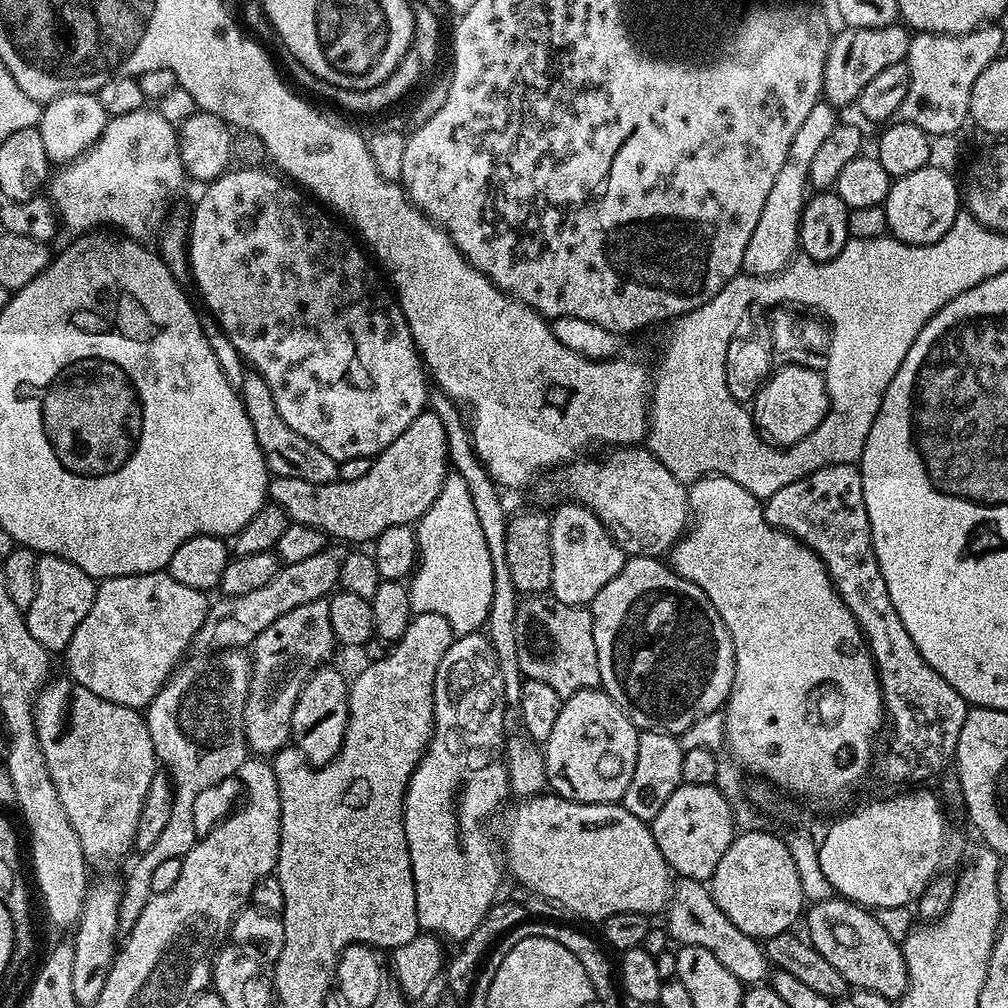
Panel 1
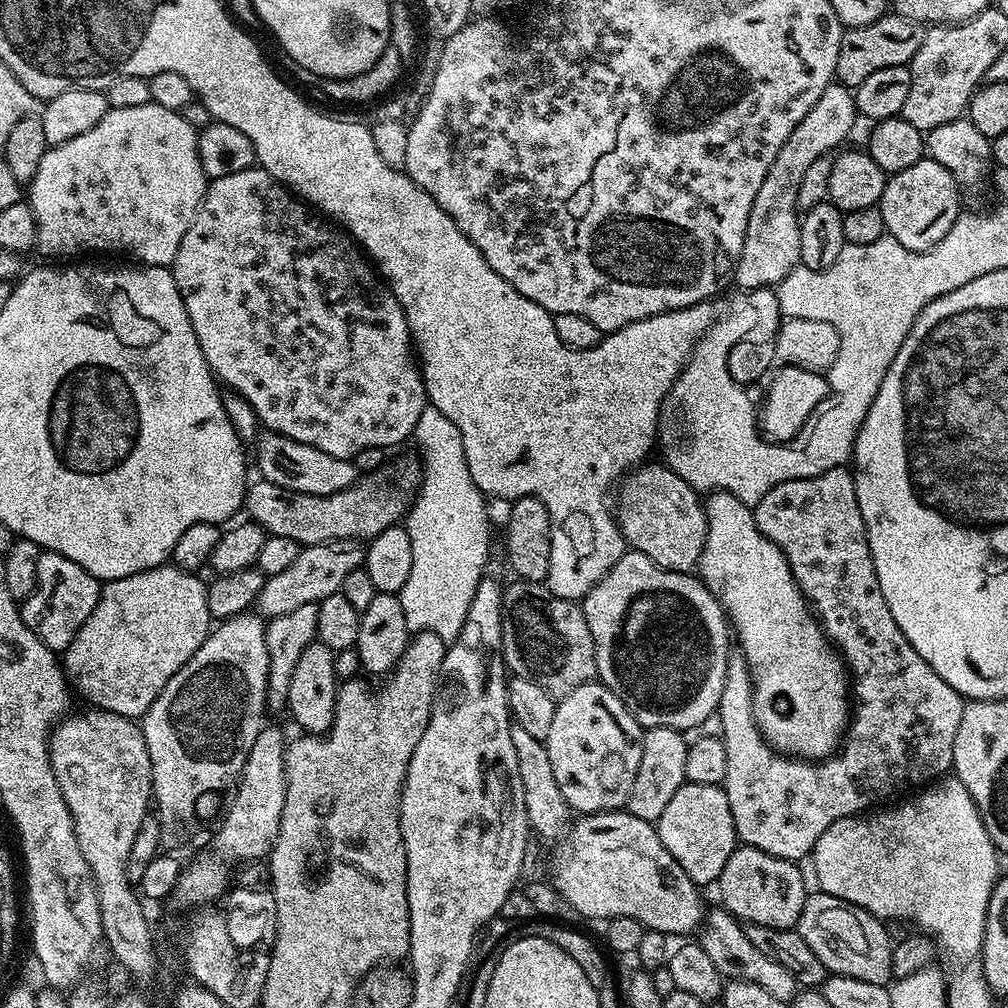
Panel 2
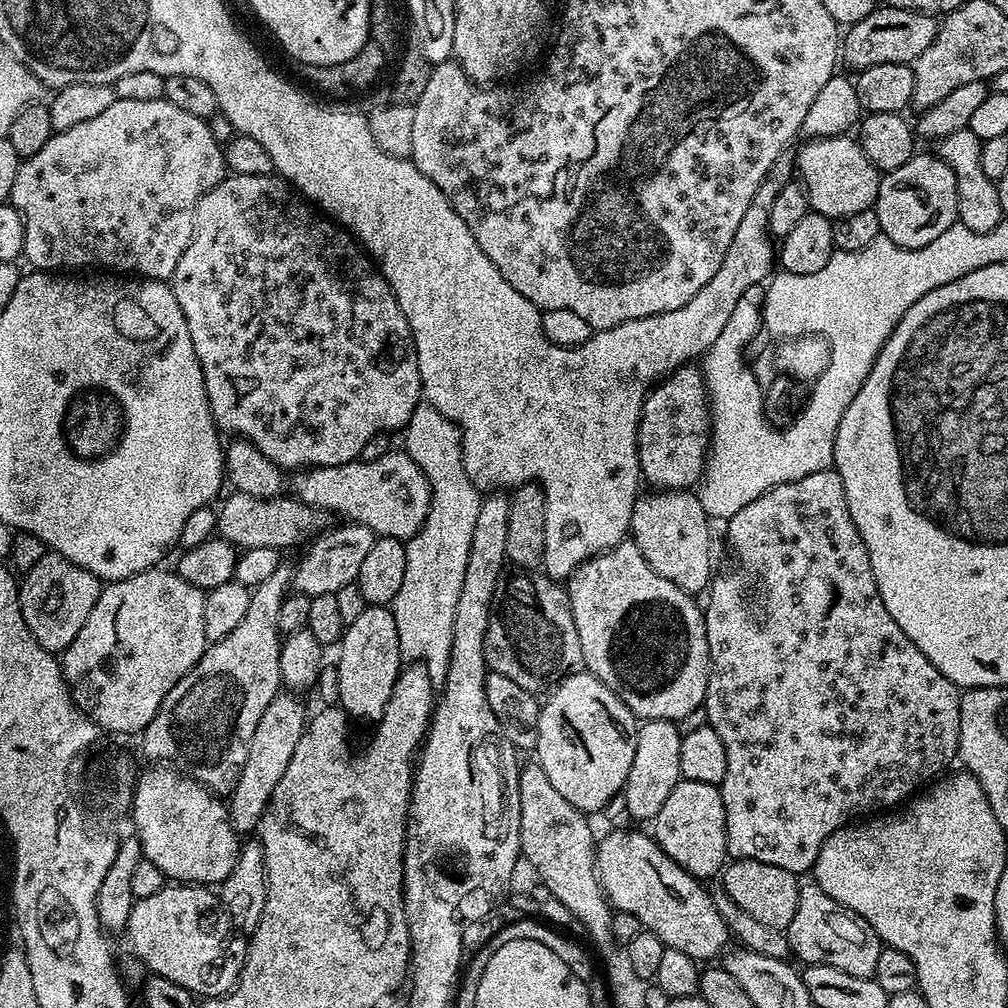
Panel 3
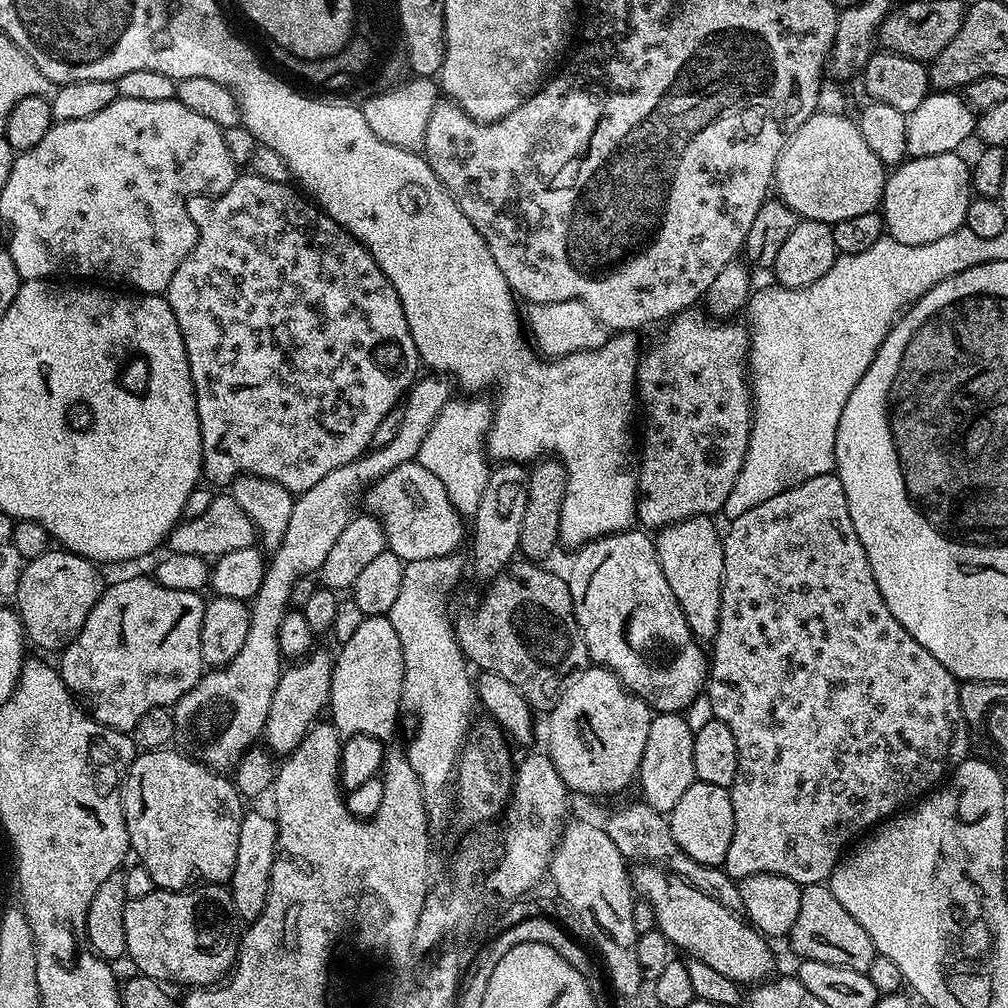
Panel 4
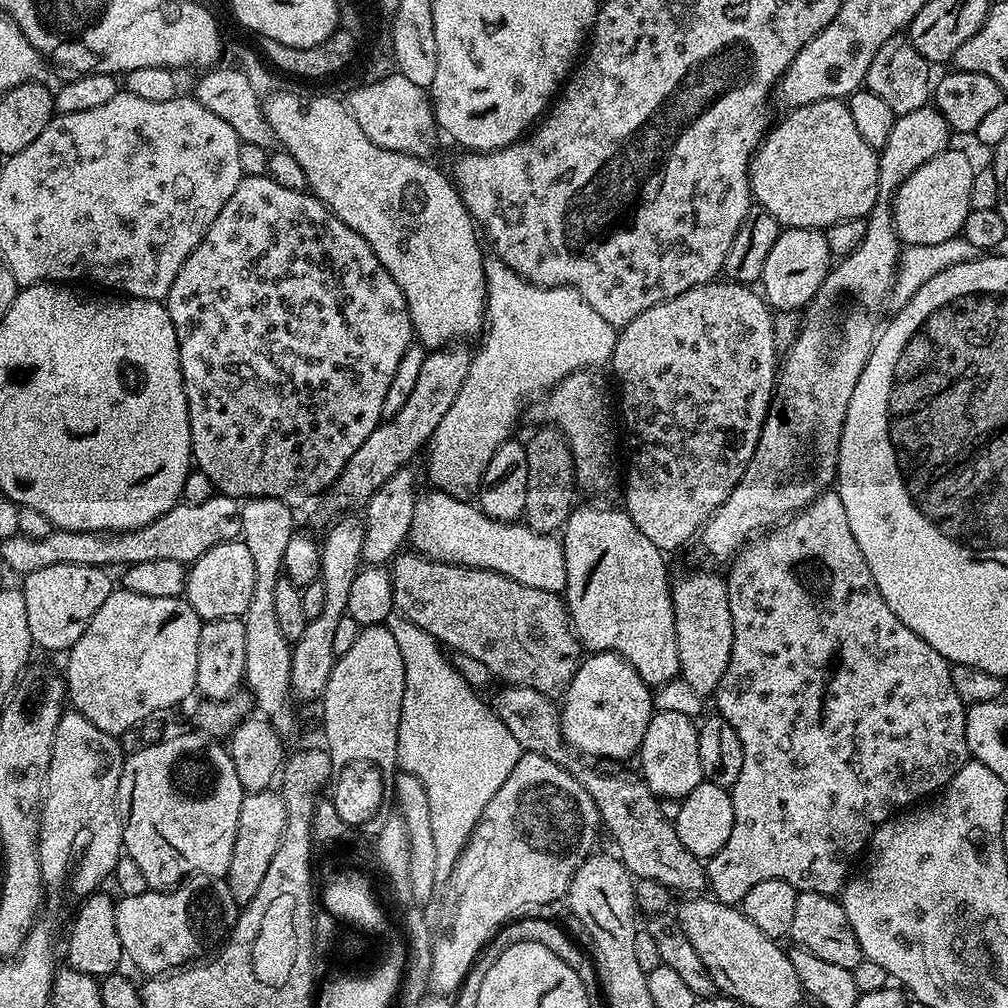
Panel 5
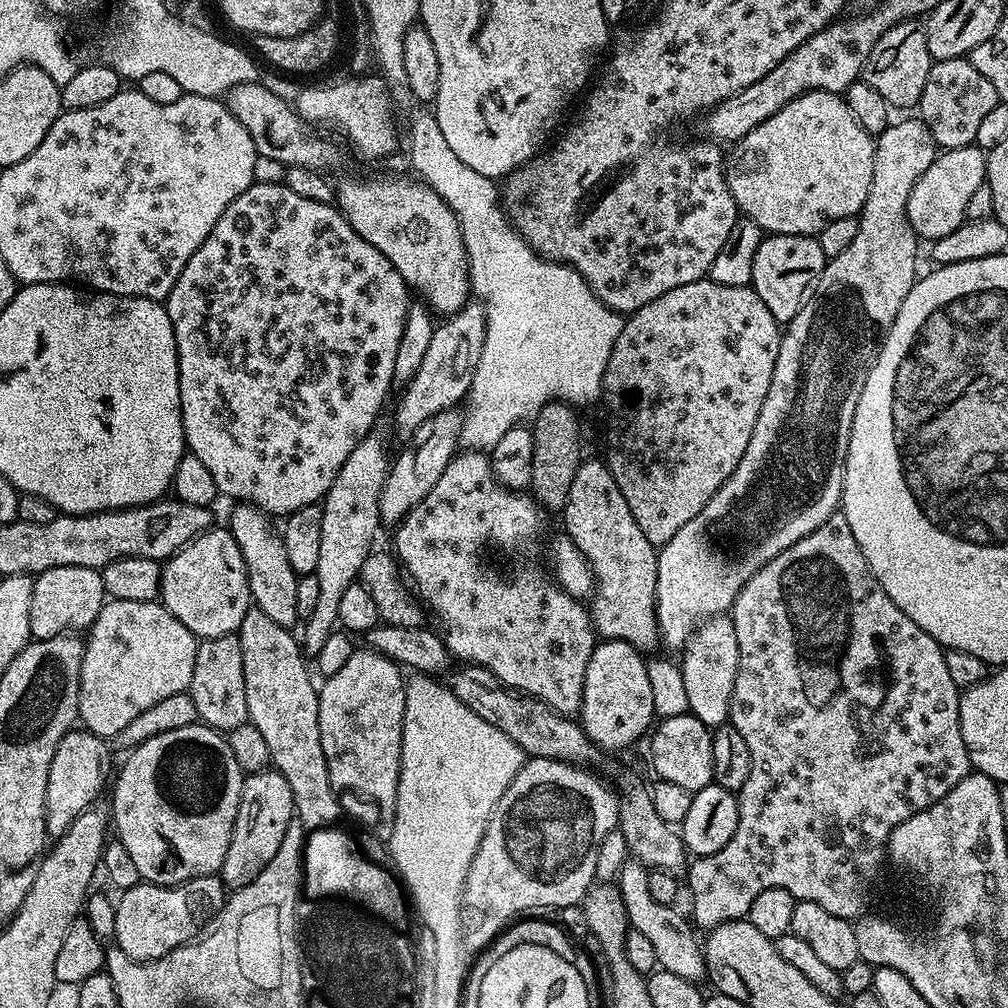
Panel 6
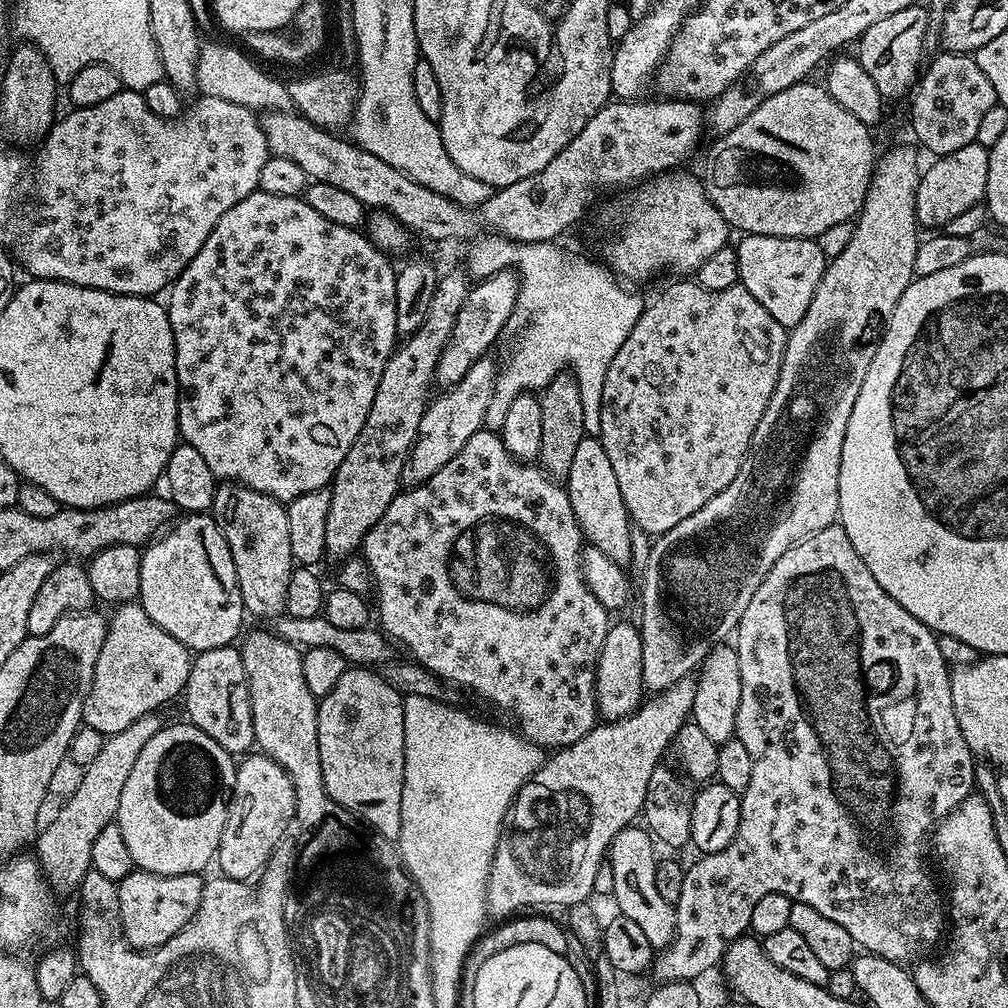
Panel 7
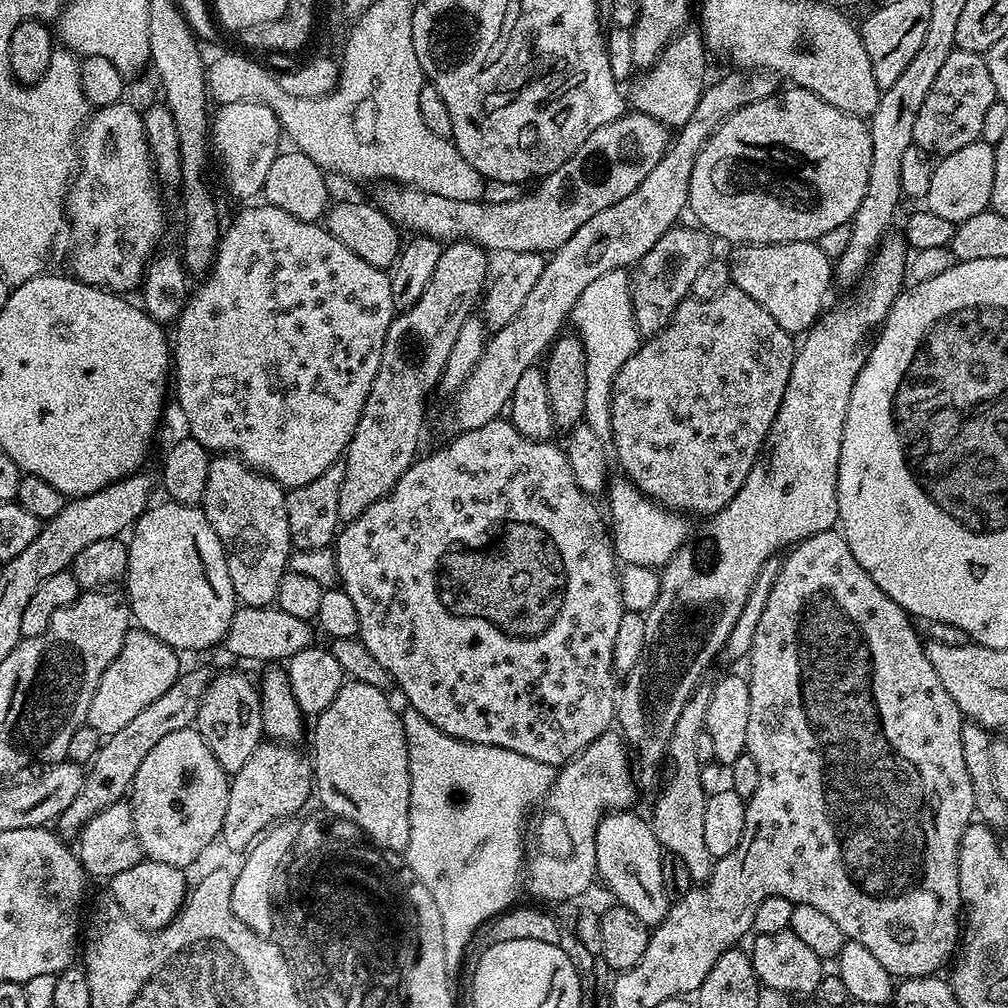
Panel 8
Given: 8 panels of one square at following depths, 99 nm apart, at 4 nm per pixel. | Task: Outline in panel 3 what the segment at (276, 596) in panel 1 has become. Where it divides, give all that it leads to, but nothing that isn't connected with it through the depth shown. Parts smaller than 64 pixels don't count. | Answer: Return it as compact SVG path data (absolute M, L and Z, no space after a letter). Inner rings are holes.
M342 524L341 528L333 527L311 541L312 549L301 558L300 568L298 564L292 573L292 588L295 591L311 597L318 594L336 594L338 590L342 590L342 586L350 586L356 582L358 570L362 570L362 562L378 537L365 524Z

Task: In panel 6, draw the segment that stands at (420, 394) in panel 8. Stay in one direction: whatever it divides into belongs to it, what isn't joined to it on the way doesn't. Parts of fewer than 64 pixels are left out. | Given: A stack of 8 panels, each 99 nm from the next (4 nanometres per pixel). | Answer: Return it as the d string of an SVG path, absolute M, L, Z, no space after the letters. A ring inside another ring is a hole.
M373 430L362 438L362 442L358 442L358 446L354 446L354 450L350 450L350 458L346 458L346 462L342 462L342 470L338 470L338 478L334 478L330 490L324 495L322 501L322 543L319 550L318 566L314 573L318 578L319 597L314 614L310 614L303 621L302 651L305 657L315 658L318 650L322 650L326 638L330 638L330 634L338 624L338 602L342 602L342 593L351 584L357 583L362 570L362 562L374 551L375 544L372 543L376 540L376 531L382 528L378 502L382 494L382 486L388 477L389 467L388 440L380 433L380 430Z

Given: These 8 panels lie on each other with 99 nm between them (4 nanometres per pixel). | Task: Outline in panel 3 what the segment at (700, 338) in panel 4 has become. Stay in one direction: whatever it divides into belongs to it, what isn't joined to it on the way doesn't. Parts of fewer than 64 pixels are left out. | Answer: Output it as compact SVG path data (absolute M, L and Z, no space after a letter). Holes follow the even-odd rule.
M685 366L677 368L675 372L663 377L649 391L647 399L644 400L644 414L640 419L640 471L643 479L648 480L660 490L692 490L697 487L704 479L704 470L708 467L708 453L712 446L712 405L710 403L710 395L708 393L708 381L704 379L704 373L699 367Z

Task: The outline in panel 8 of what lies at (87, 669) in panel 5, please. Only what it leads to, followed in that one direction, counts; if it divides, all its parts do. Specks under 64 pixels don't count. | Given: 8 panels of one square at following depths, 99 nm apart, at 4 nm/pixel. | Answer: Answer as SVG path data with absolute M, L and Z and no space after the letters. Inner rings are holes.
M139 626L133 627L122 642L122 650L118 650L118 658L114 658L114 662L110 662L110 666L106 666L106 670L98 682L98 690L94 690L94 698L90 698L87 727L89 729L92 727L100 738L118 734L118 730L122 730L122 726L127 726L137 714L146 710L146 706L150 706L150 702L162 698L162 694L166 694L166 690L170 690L170 686L174 686L174 682L182 671L179 659L181 660L181 657L175 648L154 638L154 634L144 632Z

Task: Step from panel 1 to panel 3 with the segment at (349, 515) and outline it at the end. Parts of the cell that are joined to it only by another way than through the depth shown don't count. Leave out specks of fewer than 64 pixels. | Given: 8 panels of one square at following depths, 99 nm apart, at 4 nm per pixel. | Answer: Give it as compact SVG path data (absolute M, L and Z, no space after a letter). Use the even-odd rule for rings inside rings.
M229 491L229 496L223 497L224 505L219 505L216 514L216 532L219 539L229 540L231 544L236 545L237 549L253 548L254 546L270 546L271 548L279 548L287 550L295 544L311 541L317 534L323 533L329 527L329 513L321 511L319 508L312 508L309 504L303 504L300 500L293 498L288 494L273 496L271 500L259 500L250 494L242 494L241 492Z

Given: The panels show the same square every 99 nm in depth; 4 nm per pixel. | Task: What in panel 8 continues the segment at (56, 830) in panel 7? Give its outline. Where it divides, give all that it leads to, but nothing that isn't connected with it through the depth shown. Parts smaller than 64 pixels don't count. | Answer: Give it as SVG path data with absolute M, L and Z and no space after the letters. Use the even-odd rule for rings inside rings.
M204 668L181 671L174 686L170 686L170 690L162 694L162 698L150 702L150 706L146 706L146 710L137 714L127 726L122 726L118 734L107 737L101 743L104 745L97 750L92 765L87 765L82 790L78 790L74 802L70 802L70 806L66 806L66 810L58 817L58 832L61 837L75 837L84 829L86 822L94 818L94 814L106 810L106 806L121 803L129 795L134 774L138 774L138 766L142 766L142 758L146 758L146 754L154 750L155 744L166 738L166 734L174 734L174 730L195 725L198 706L206 694L209 679L210 672Z

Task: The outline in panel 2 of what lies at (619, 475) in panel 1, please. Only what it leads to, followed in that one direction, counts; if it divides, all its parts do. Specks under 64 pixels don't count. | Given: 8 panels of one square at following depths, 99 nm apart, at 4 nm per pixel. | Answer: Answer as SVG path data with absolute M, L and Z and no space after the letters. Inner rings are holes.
M641 463L619 481L620 497L617 500L615 497L614 500L616 523L620 525L624 543L631 551L646 554L646 558L650 558L655 564L671 572L691 573L700 563L702 546L706 542L708 519L704 513L704 504L696 489L691 488L671 468L663 463L660 463L661 465L648 463Z

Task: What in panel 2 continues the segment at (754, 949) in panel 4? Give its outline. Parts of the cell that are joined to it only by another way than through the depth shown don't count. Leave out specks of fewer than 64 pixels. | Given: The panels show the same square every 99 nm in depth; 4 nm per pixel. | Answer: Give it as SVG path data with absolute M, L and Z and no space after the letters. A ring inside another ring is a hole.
M617 810L615 812L590 812L579 817L580 820L571 825L567 829L566 835L555 845L556 853L552 856L552 877L550 883L556 888L558 894L570 902L578 910L585 921L600 920L599 922L607 922L618 918L634 918L638 923L643 924L645 929L653 928L659 932L666 934L678 934L687 937L688 932L695 933L701 927L702 921L706 915L706 907L700 901L701 889L686 874L686 870L682 870L682 866L678 866L678 862L674 862L674 858L670 854L670 850L666 850L666 846L662 846L662 838L658 838L656 833L656 825L651 820L643 820L642 818L634 818L634 814L630 814L627 810Z

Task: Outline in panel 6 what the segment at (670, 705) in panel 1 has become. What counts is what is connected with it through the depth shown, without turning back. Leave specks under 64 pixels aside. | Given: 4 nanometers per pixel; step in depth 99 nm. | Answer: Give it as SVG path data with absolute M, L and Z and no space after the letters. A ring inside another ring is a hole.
M581 459L578 470L574 474L574 482L570 482L570 494L562 510L563 516L563 531L585 556L595 580L590 611L592 624L596 627L597 633L605 640L630 642L630 646L640 649L641 653L652 654L648 652L654 651L660 644L660 631L656 617L657 549L648 541L646 534L638 530L638 522L634 522L634 514L630 514L630 506L626 506L626 498L622 498L622 490L618 490L618 482L614 482L612 472L603 459Z

